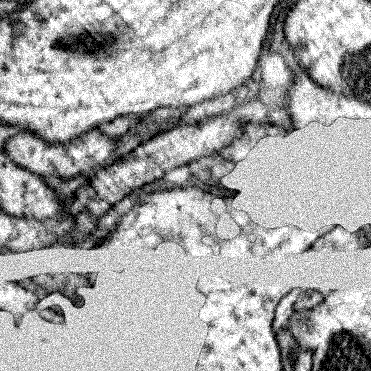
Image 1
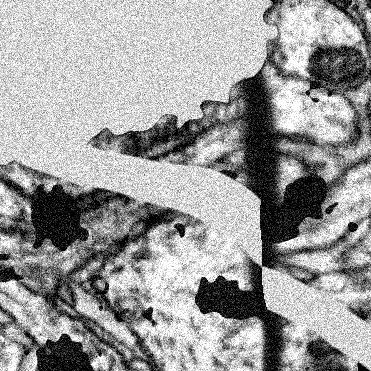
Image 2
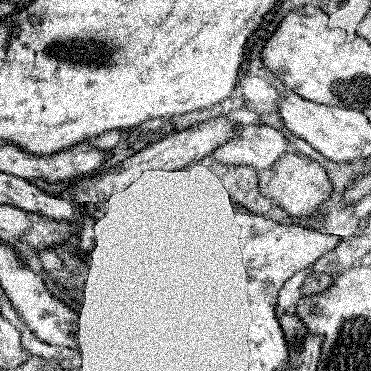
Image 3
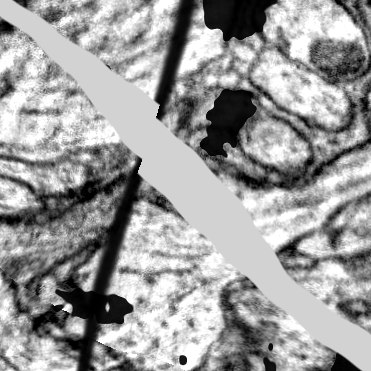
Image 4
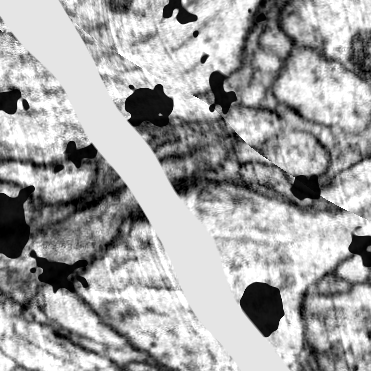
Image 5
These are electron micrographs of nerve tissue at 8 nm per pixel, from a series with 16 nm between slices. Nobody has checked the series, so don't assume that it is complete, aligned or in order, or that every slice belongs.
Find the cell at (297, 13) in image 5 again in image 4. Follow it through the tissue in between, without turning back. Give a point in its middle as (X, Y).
(304, 20)

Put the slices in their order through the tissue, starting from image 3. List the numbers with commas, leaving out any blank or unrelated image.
3, 1, 2, 4, 5

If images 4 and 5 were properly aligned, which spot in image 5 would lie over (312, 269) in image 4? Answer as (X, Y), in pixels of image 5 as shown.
(350, 295)

